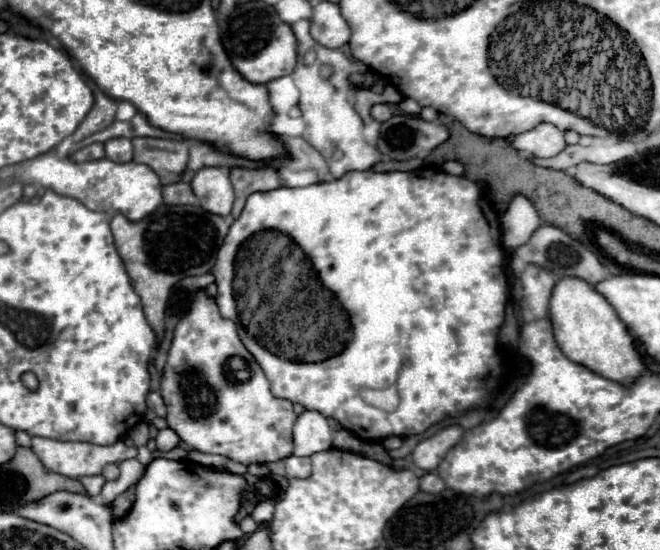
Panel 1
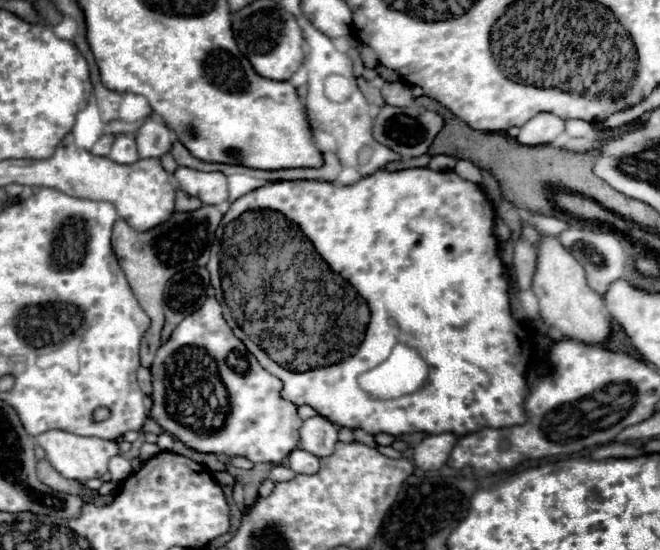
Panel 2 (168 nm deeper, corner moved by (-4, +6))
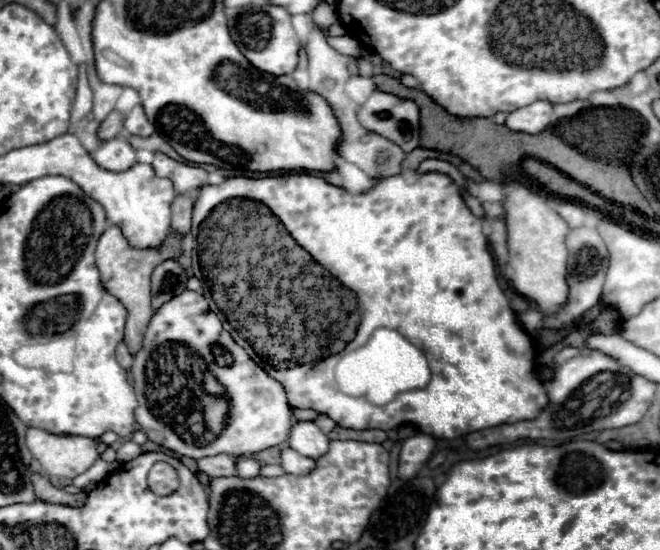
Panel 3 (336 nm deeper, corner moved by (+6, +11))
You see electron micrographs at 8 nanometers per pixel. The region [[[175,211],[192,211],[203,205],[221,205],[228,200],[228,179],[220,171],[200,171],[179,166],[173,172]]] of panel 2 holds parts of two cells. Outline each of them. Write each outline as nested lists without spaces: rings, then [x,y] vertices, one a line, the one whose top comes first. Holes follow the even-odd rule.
[[[179,166],[173,172],[174,182],[189,196],[200,199],[203,205],[221,205],[228,200],[228,179],[220,171],[200,171]]]
[[[181,187],[175,189],[175,211],[192,211],[203,206],[203,202],[195,196],[189,196]]]

